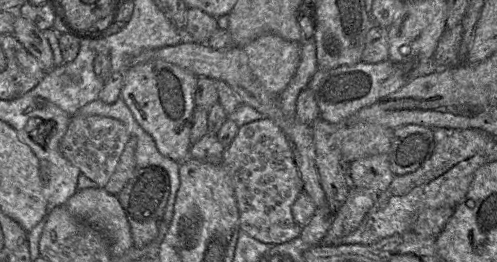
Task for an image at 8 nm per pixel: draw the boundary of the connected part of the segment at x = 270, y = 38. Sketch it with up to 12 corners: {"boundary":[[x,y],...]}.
{"boundary":[[266,33],[243,47],[272,94],[292,78],[300,44]]}

